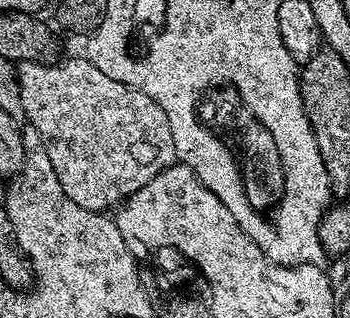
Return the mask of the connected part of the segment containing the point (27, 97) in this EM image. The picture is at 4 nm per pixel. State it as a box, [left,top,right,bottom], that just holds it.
[16,57,177,212]

